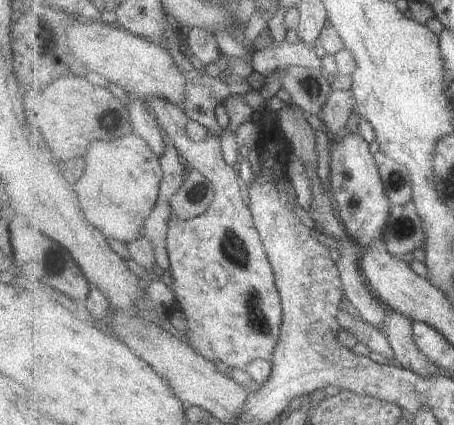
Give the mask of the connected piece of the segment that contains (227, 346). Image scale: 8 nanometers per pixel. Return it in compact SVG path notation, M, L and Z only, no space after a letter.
M154 99L149 106L184 160L215 184L215 199L203 215L186 220L172 213L169 221L167 252L171 261L171 277L174 279L172 290L174 298L179 302L180 311L185 316L185 336L192 340L190 346L203 358L221 367L242 370L246 374L247 367L252 362L260 359L273 362L281 340L283 312L274 270L262 246L260 234L256 226L252 226L252 211L249 205L244 204L244 196L240 192L240 176L235 168L226 164L220 139L211 134L208 141L197 143L190 138L187 129L190 118L182 108L162 99Z

